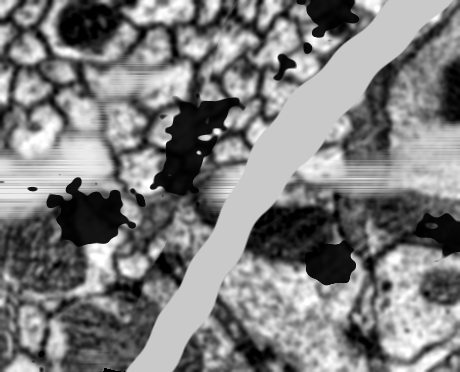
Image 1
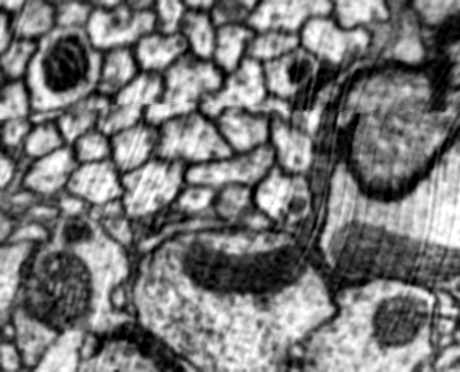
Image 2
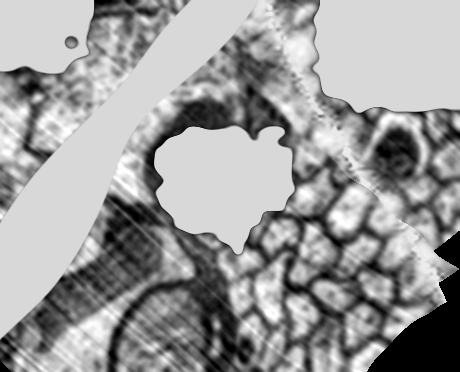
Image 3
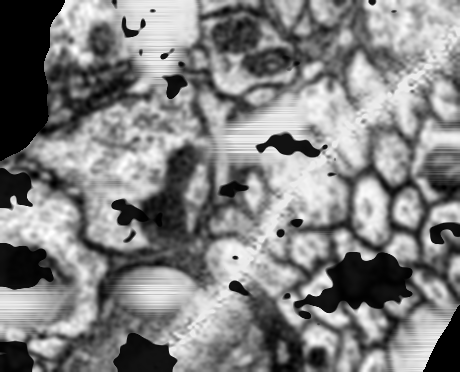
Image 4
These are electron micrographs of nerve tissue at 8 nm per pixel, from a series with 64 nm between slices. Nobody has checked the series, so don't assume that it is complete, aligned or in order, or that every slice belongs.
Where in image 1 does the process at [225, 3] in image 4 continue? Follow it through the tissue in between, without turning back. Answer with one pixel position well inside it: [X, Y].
[32, 323]

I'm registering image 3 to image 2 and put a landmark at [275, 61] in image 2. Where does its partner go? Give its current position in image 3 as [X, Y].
[262, 334]

